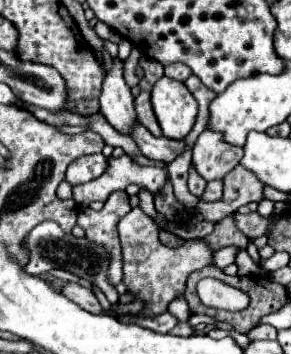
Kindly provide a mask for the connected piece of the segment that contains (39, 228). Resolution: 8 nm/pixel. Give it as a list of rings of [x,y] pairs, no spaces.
[[[44,221],[40,225],[36,225],[22,241],[22,247],[28,249],[30,253],[30,261],[26,265],[26,271],[32,273],[32,275],[40,275],[40,273],[46,273],[50,269],[64,269],[64,271],[70,271],[86,281],[90,281],[92,285],[96,285],[106,297],[108,301],[114,305],[118,301],[118,293],[116,293],[116,287],[108,281],[108,265],[110,265],[110,255],[108,251],[98,245],[98,243],[92,243],[88,241],[86,237],[78,239],[74,237],[72,233],[64,233],[60,229],[58,223],[54,221]]]

